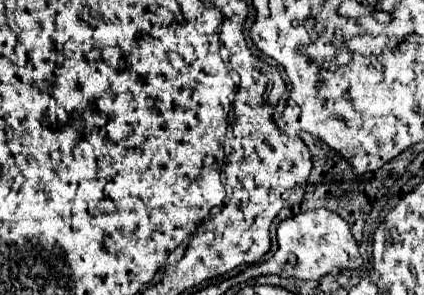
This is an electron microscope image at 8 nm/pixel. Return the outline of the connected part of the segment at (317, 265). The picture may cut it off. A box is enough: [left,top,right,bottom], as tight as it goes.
[263,209,363,279]

